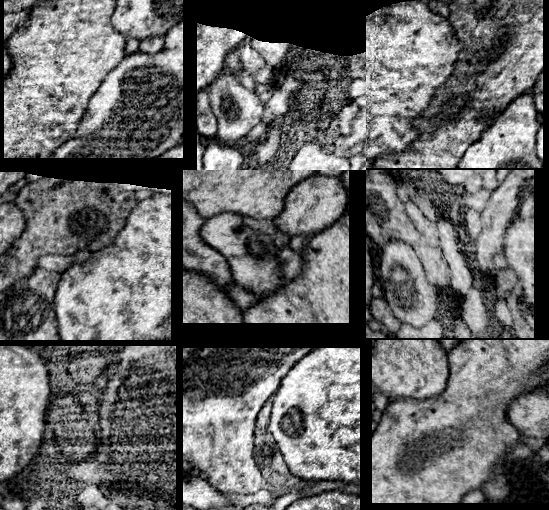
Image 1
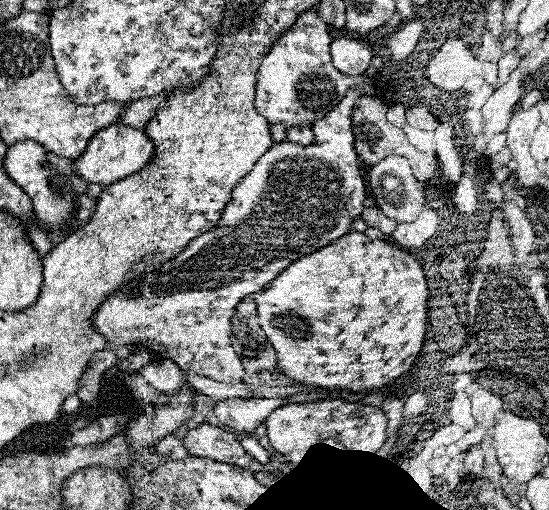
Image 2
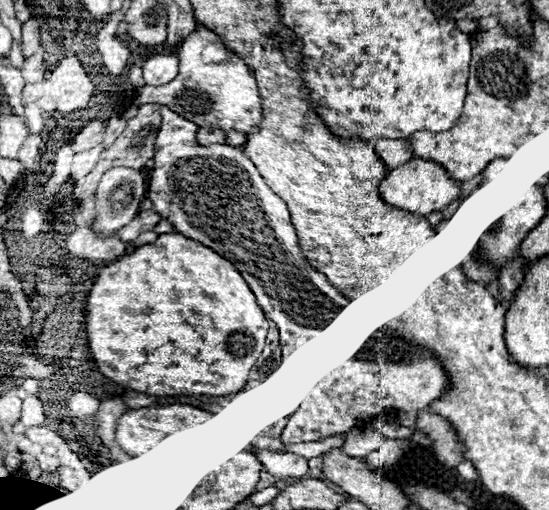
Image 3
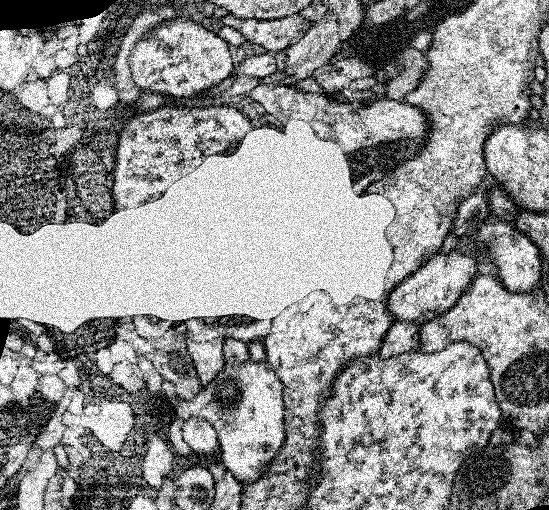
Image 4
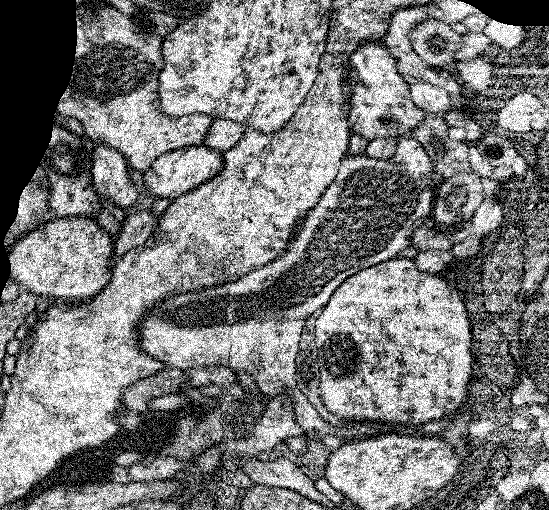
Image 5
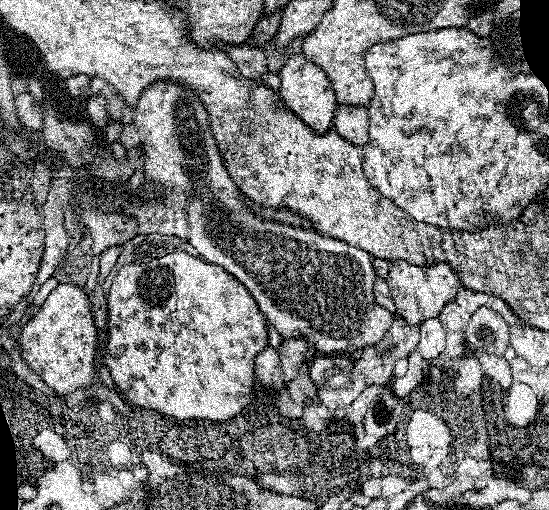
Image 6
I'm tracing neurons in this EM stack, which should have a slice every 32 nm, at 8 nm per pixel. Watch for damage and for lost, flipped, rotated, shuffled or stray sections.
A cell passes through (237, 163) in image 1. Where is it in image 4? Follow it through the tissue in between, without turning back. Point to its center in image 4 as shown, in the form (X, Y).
(201, 436)

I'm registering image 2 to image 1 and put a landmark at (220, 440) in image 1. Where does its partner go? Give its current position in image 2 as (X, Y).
(189, 324)

